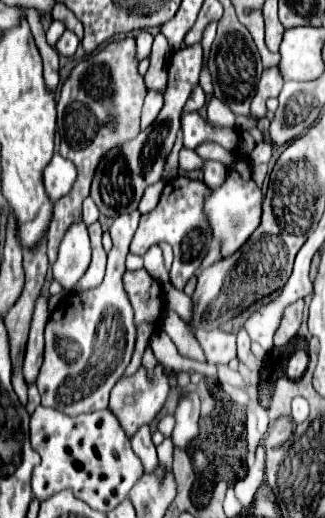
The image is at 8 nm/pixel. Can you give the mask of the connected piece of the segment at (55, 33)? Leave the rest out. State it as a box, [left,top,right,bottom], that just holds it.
[46,21,64,47]

